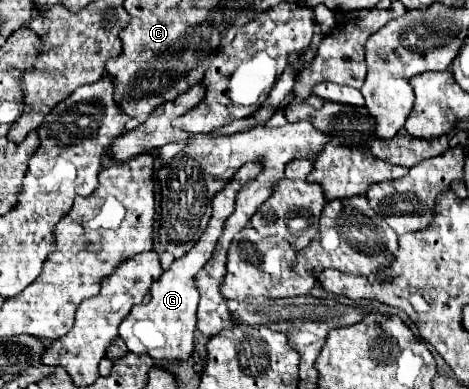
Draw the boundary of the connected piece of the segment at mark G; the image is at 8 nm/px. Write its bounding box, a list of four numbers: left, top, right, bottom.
[119,162,263,360]

